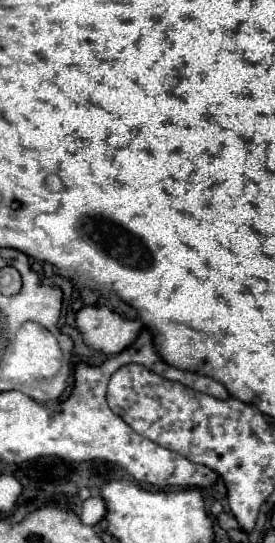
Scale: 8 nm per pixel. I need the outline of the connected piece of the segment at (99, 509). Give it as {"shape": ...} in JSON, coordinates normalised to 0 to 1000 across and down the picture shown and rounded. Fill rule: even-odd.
{"shape":[[[327,915],[327,919],[313,919],[313,923],[298,926],[298,948],[291,948],[298,963],[313,963],[313,967],[335,971],[335,967],[349,967],[378,948],[385,948],[385,926],[378,926],[371,915]]]}

